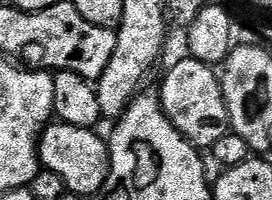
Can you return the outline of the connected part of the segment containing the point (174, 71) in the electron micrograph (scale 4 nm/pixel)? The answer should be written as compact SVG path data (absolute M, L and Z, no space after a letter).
M183 58L164 76L158 95L168 121L176 127L197 150L211 150L224 136L229 135L226 99L223 97L220 76L210 64Z

